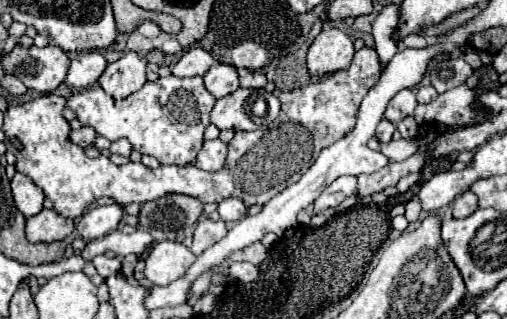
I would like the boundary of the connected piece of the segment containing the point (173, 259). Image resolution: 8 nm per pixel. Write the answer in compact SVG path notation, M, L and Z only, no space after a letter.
M160 241L146 259L144 275L154 285L170 285L176 277L184 277L196 255L182 243Z

